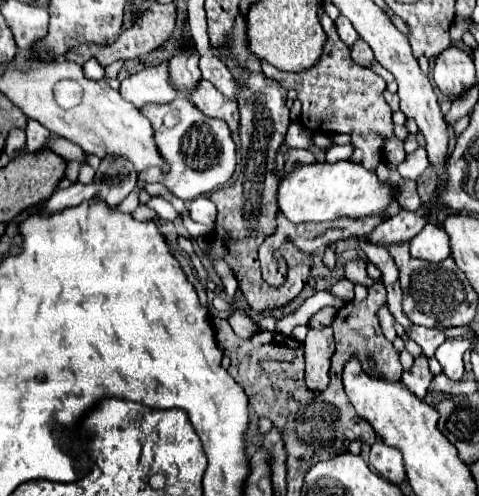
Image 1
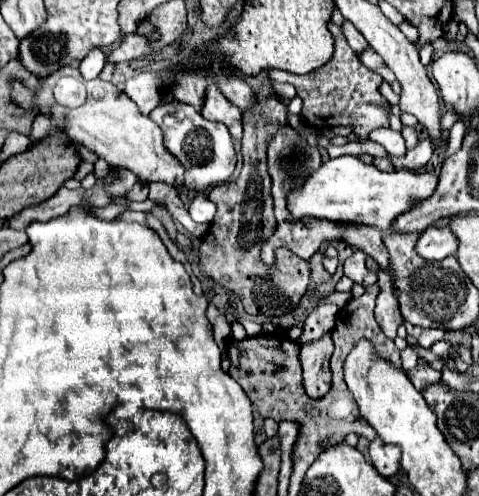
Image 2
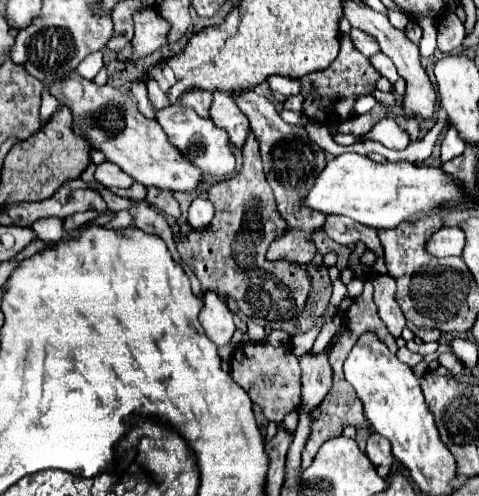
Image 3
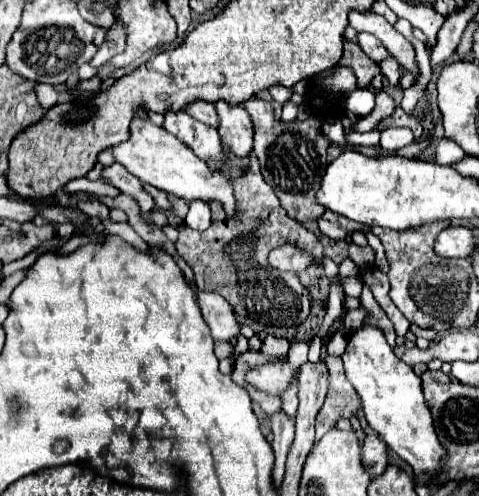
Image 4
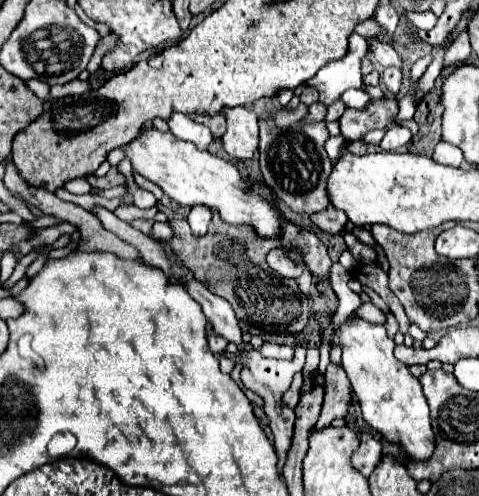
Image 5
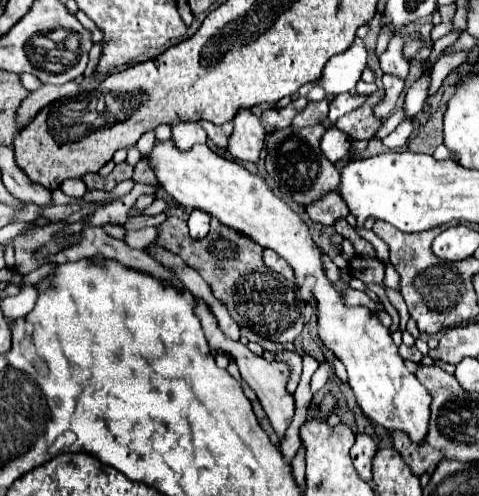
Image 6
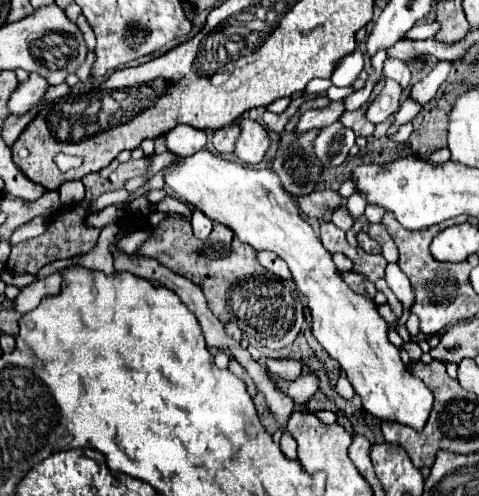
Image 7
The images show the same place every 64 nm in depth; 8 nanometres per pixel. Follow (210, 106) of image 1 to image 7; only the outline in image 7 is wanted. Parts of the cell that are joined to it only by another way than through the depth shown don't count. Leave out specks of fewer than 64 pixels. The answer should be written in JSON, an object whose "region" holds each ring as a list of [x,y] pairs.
{"region":[[[246,118],[242,120],[240,124],[240,138],[236,142],[236,150],[234,154],[244,162],[244,164],[250,164],[250,166],[256,166],[264,160],[264,154],[266,150],[270,148],[270,136],[268,136],[268,130],[264,126],[260,126],[258,122]]]}

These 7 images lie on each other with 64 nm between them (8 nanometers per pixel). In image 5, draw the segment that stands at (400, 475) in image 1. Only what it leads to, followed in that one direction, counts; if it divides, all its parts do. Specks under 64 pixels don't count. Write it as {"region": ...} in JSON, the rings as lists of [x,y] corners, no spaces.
{"region":[[[362,432],[360,434],[360,446],[352,454],[352,466],[364,478],[368,478],[372,474],[372,470],[378,466],[380,458],[382,458],[382,444],[380,444],[380,440],[376,440],[370,432]]]}

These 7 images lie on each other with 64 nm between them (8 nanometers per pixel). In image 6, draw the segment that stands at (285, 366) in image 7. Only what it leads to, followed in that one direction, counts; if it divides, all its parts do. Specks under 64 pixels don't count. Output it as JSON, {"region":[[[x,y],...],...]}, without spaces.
{"region":[[[282,350],[282,352],[264,352],[264,356],[268,362],[276,360],[276,362],[284,362],[290,366],[290,380],[286,384],[286,390],[290,394],[294,394],[298,382],[300,382],[300,374],[302,374],[302,358],[296,354],[296,352],[288,352],[288,350]]]}

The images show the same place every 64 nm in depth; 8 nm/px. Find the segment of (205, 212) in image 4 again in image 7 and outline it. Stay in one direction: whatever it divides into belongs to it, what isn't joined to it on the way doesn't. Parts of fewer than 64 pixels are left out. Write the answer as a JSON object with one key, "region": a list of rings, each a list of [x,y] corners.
{"region":[[[196,210],[192,214],[192,228],[194,228],[196,238],[206,238],[212,232],[212,220],[208,216],[204,216],[200,210]]]}

